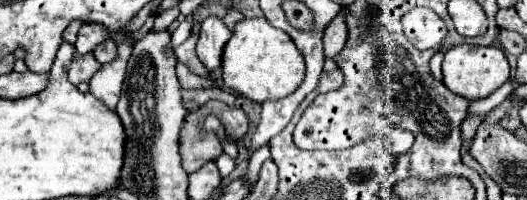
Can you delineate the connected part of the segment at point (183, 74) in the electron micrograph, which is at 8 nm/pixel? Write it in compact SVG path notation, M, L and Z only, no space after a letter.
M181 62L177 64L177 78L179 78L179 82L181 82L181 86L185 90L215 88L215 80L211 80L211 78L199 78L197 74L191 74L191 70L187 70L187 66L181 64Z

